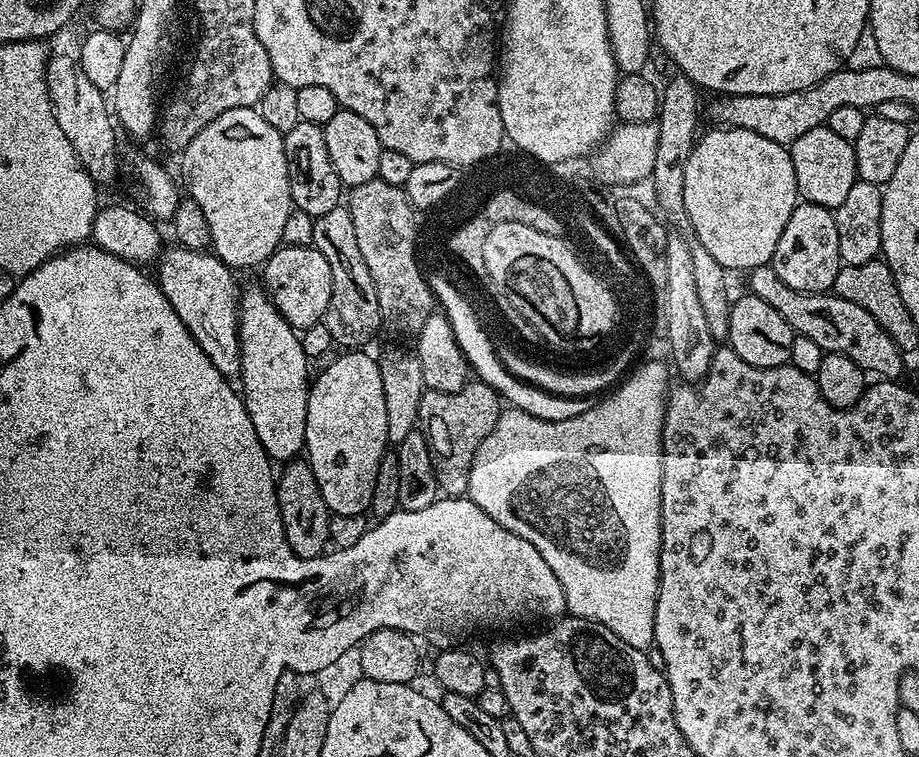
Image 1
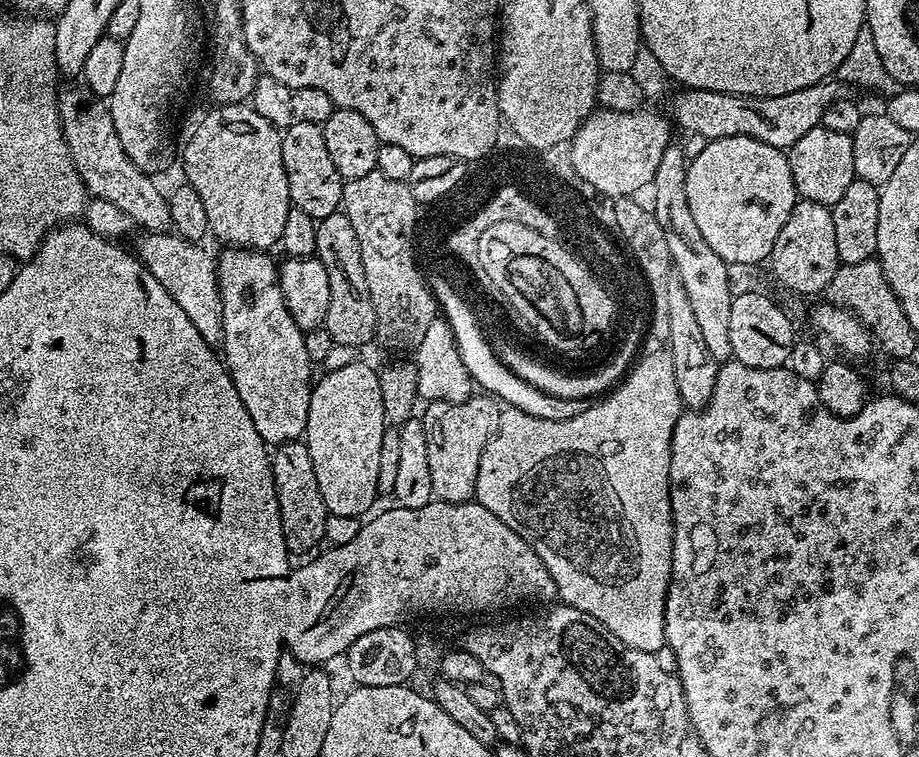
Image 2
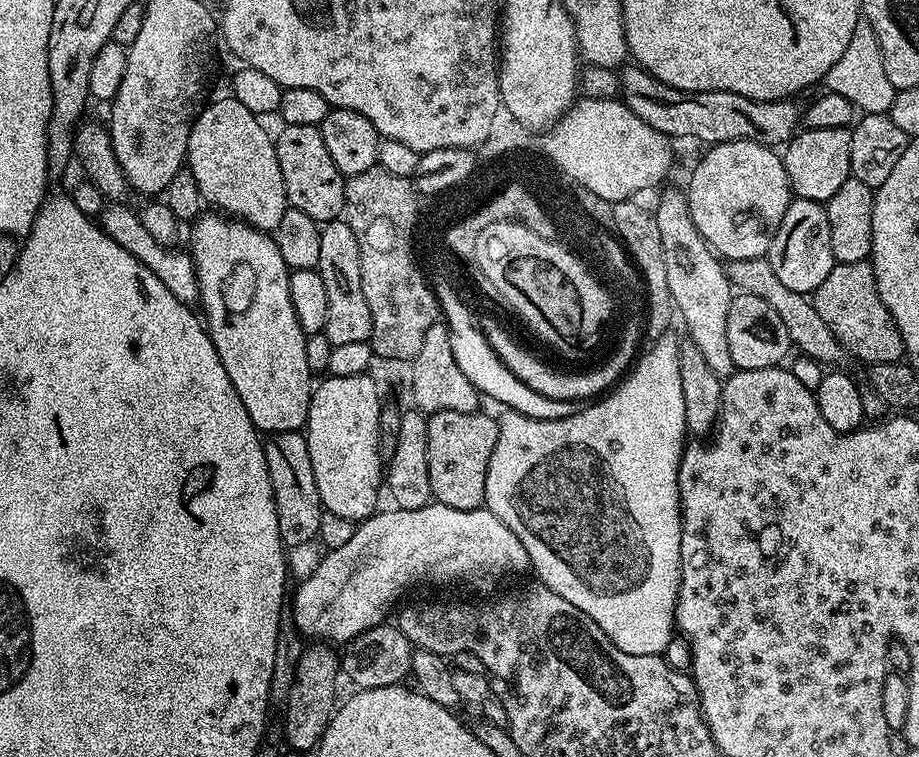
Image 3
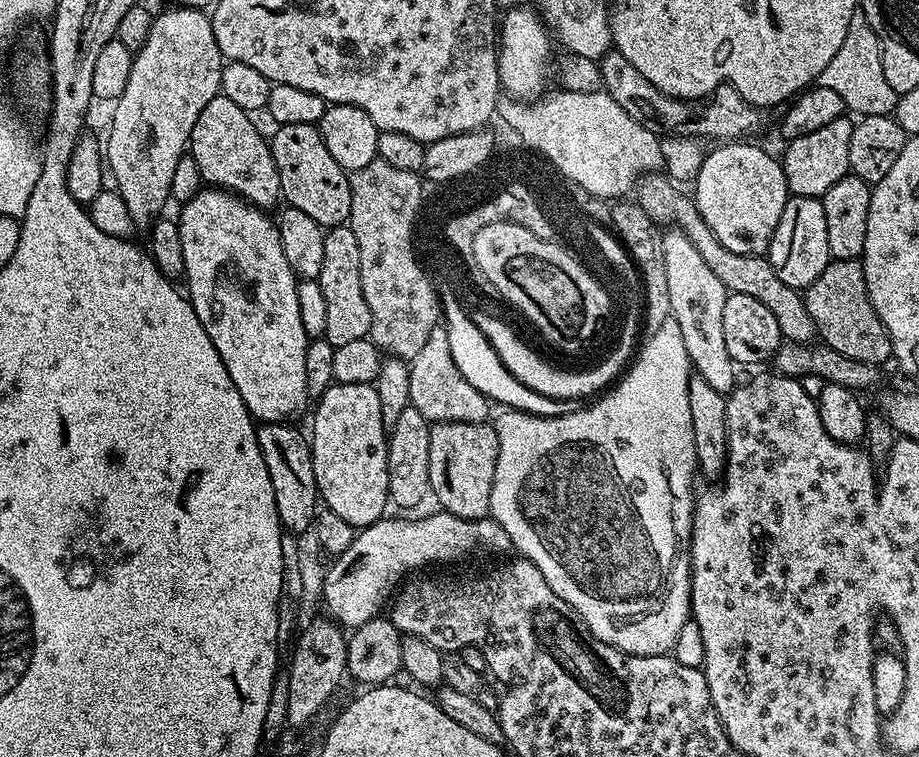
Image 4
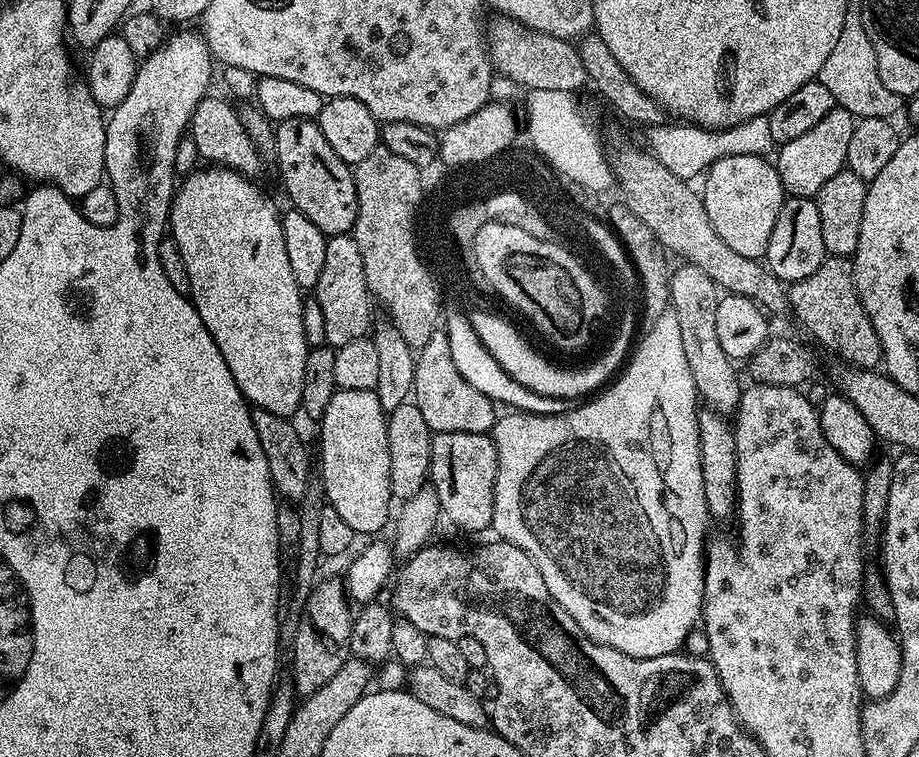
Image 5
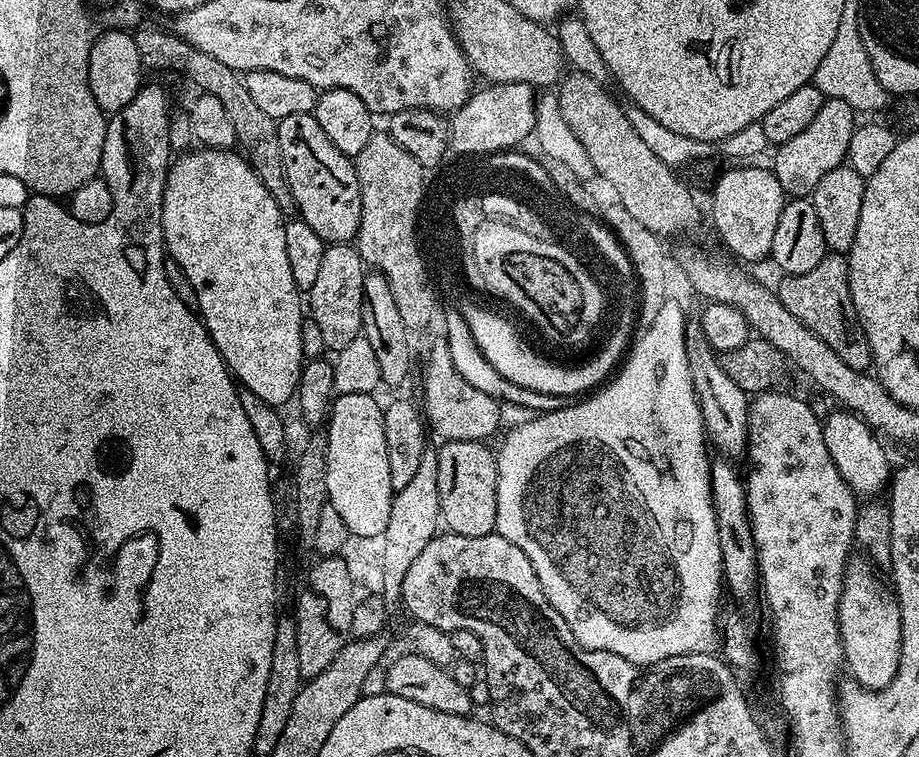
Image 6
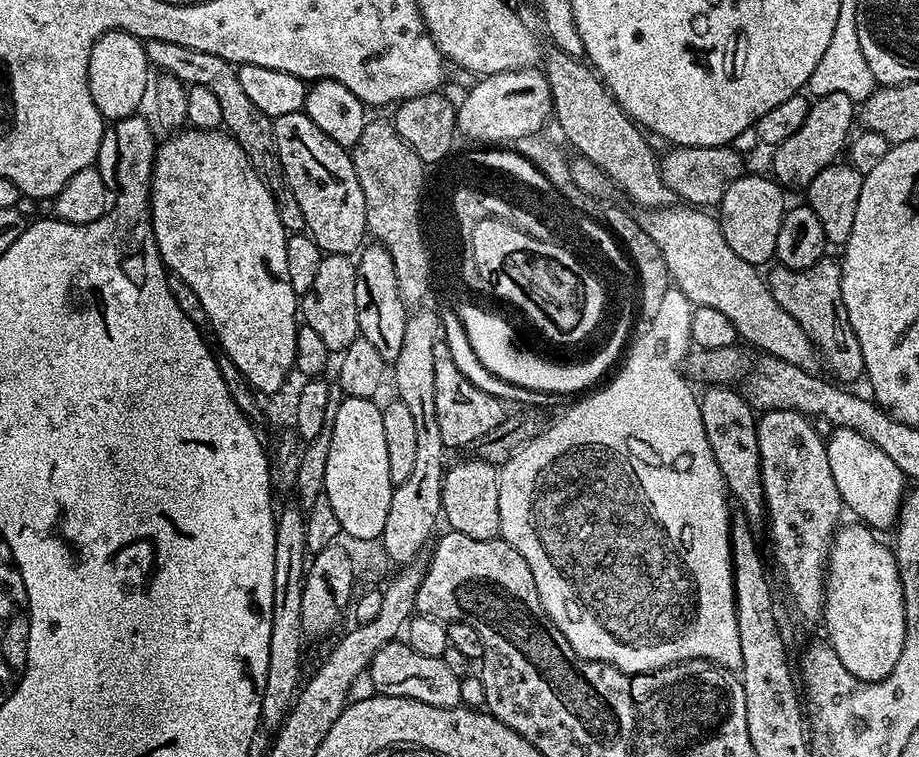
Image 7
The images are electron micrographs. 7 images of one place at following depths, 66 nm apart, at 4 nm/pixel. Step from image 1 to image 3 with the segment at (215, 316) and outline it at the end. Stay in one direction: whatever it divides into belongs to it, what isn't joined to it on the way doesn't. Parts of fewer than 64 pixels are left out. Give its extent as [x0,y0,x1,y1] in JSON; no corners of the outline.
[98,202,200,305]

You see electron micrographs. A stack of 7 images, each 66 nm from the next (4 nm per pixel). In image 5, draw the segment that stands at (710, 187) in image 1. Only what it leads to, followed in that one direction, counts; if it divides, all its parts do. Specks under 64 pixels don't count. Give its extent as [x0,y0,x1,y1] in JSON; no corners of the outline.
[703,154,786,260]

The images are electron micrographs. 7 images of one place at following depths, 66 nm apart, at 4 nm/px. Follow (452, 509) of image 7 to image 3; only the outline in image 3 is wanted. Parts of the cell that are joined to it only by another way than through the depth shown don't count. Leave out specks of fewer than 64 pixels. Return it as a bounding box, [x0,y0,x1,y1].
[428,410,500,510]

